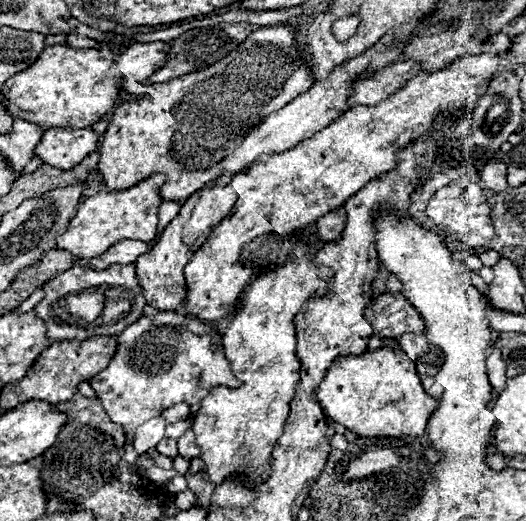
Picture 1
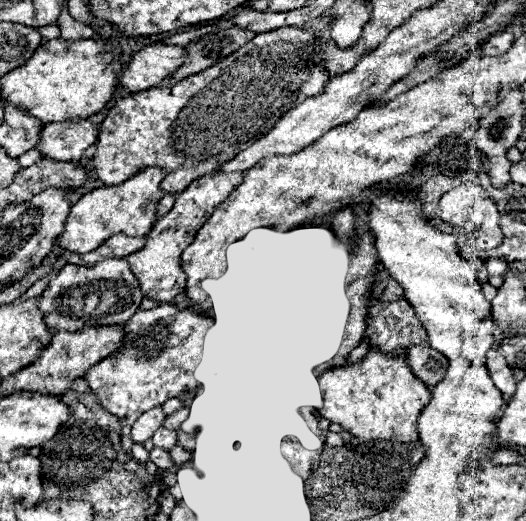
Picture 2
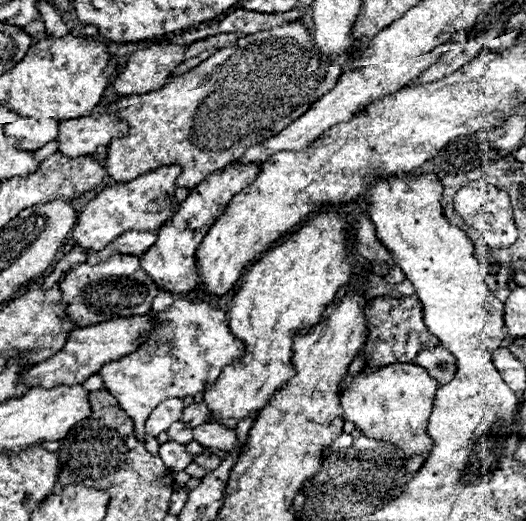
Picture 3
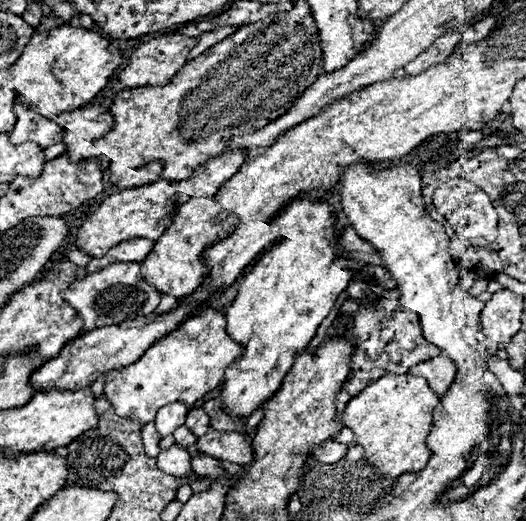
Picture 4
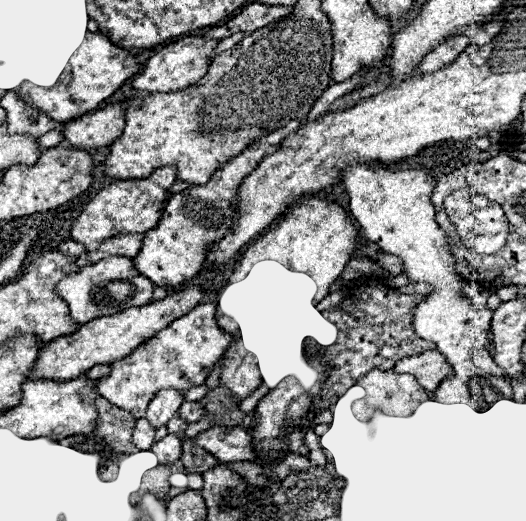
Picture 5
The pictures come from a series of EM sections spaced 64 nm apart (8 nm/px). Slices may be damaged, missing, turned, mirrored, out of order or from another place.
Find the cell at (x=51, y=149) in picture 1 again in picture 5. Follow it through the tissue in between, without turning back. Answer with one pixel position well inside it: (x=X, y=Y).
(x=97, y=130)

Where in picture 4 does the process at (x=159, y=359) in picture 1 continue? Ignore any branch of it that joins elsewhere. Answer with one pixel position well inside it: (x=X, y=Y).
(x=189, y=364)

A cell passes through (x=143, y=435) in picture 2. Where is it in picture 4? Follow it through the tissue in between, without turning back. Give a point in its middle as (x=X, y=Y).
(x=170, y=417)

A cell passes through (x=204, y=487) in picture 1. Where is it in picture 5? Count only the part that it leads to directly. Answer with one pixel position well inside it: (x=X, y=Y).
(x=197, y=460)

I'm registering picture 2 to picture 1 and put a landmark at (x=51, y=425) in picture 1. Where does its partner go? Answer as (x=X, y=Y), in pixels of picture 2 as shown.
(x=45, y=420)

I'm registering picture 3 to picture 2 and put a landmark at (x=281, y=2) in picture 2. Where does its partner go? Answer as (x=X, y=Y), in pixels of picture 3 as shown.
(x=270, y=4)

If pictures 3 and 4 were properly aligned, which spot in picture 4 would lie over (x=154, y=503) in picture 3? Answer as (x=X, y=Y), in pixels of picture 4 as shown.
(x=153, y=511)

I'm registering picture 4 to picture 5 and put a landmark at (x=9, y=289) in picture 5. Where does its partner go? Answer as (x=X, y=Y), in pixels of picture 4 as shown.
(x=19, y=295)

